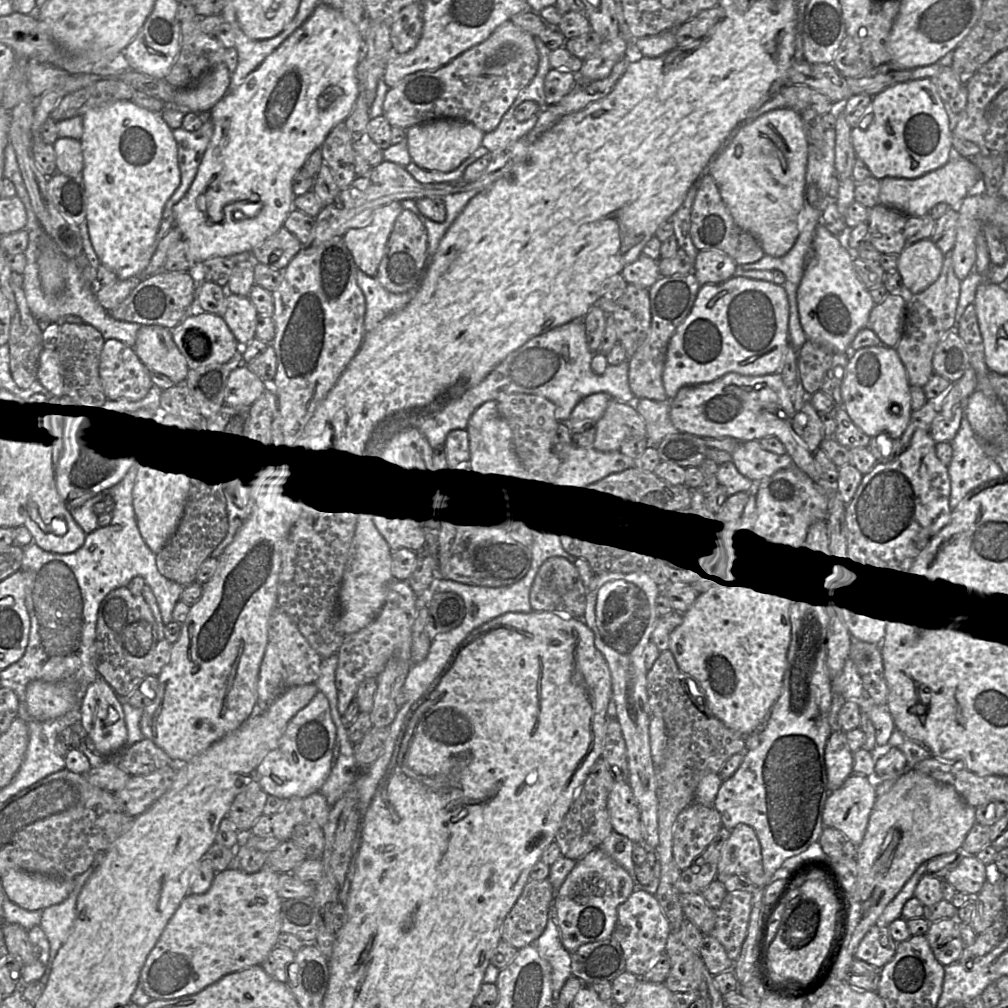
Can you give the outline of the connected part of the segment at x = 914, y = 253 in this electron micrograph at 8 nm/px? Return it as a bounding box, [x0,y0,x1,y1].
[896,238,944,295]

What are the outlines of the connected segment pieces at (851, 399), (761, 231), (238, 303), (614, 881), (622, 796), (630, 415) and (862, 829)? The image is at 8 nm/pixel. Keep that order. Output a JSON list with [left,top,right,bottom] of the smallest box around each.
[[840,345,912,438],[710,107,808,255],[222,293,257,348],[553,848,635,953],[607,782,643,843],[593,398,646,453],[824,773,877,846]]

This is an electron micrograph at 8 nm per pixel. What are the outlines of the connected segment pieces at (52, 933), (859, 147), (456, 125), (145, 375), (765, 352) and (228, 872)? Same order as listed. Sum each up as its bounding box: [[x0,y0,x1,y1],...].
[[40,851,106,983],[851,78,954,180],[405,119,484,172],[100,340,153,405],[662,276,789,401],[139,865,282,1000]]

